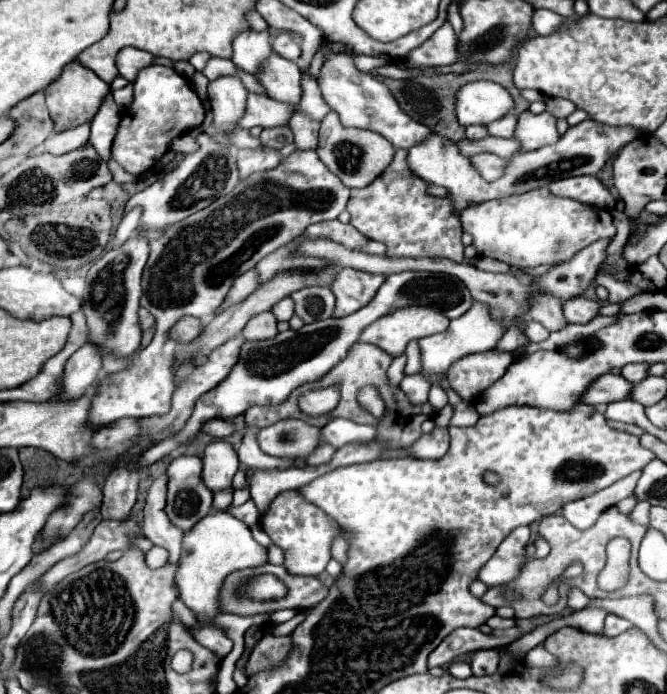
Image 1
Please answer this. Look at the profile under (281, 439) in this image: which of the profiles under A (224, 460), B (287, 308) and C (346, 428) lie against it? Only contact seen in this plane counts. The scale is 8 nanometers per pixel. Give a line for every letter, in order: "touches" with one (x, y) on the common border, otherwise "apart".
A: apart
B: apart
C: touches (319, 435)

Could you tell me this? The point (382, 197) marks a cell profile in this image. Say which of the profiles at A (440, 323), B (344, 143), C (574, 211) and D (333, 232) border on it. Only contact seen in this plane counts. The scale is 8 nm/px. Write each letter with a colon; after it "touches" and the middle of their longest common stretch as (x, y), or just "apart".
A: apart
B: touches (378, 176)
C: touches (460, 223)
D: touches (368, 236)

